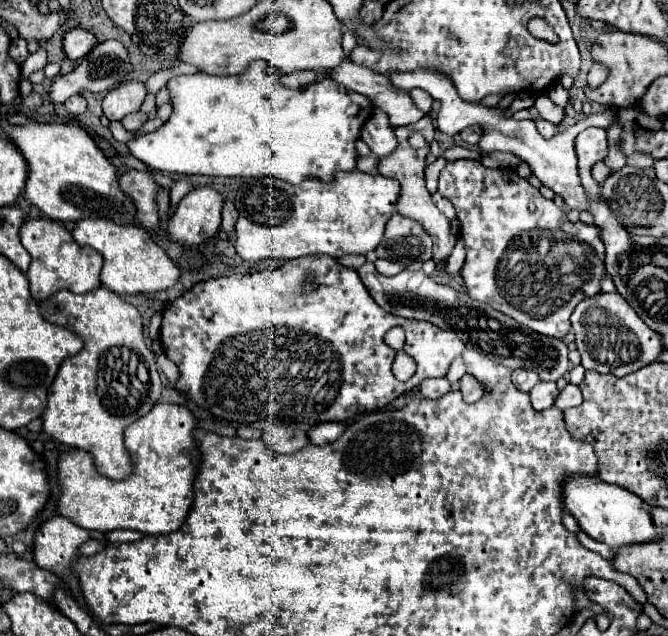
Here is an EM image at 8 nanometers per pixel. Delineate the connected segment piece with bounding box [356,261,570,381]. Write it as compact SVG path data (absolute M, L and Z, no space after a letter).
M366 261L362 267L356 269L356 273L364 283L364 287L368 289L370 297L390 315L430 321L438 327L446 327L454 331L462 339L462 343L466 343L468 349L482 351L486 357L510 369L518 369L518 367L530 369L538 373L542 381L558 381L570 371L568 347L564 345L564 341L542 337L530 331L528 327L522 327L514 319L502 315L500 311L494 311L490 305L470 299L468 293L456 291L450 285L436 283L424 271L402 271L394 277L384 277L384 275L378 275L378 271L370 261Z

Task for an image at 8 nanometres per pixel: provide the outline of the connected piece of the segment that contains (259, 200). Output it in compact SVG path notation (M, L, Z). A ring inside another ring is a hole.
M338 171L338 175L334 177L334 181L324 183L316 177L304 179L298 185L292 183L282 183L280 179L248 179L246 183L242 183L242 187L236 193L234 205L238 209L238 219L236 219L236 251L244 261L260 261L260 259L298 259L298 257L306 257L306 255L330 255L330 257L342 257L344 253L368 253L372 249L376 249L376 245L380 243L382 235L384 235L384 225L390 219L390 215L394 213L394 203L398 201L398 181L378 175L378 173L360 173L360 171Z

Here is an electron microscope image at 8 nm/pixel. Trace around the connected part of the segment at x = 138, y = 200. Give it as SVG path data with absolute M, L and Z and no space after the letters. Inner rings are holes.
M128 169L120 175L118 179L122 191L126 197L136 207L138 219L146 229L156 229L158 227L158 203L156 203L156 193L160 185L154 181L152 171L136 171Z

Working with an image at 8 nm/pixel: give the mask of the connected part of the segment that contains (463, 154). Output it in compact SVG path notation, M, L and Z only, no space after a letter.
M454 146L453 148L448 149L444 157L448 161L455 161L458 159L472 159L472 160L480 160L479 153L475 150L469 150L467 148L462 148L460 146Z

